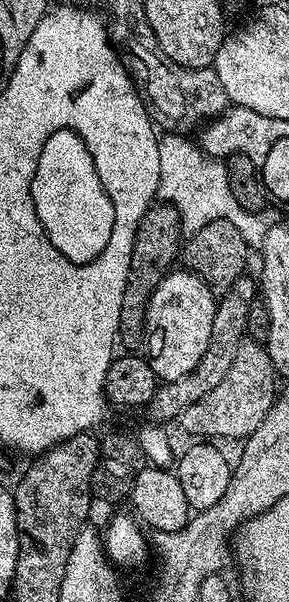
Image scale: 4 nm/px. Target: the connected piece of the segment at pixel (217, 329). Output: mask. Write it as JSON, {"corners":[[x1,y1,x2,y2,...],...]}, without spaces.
{"corners":[[242,274,226,292,220,293,215,310,215,322,211,322,211,342,207,346,207,354,199,358,191,374,183,374,183,378,175,378,157,387,147,405,150,421,176,421,183,414,183,410,187,410,187,406,193,406,195,402,199,402,199,398,203,398,203,394,211,394,211,390,215,390,215,386,223,382,227,370,231,370,231,358,235,358,235,350,246,335,245,327,249,324,249,307,252,306,253,299,256,301,258,296,258,285,254,281,252,284,248,280,248,275,245,274]]}

